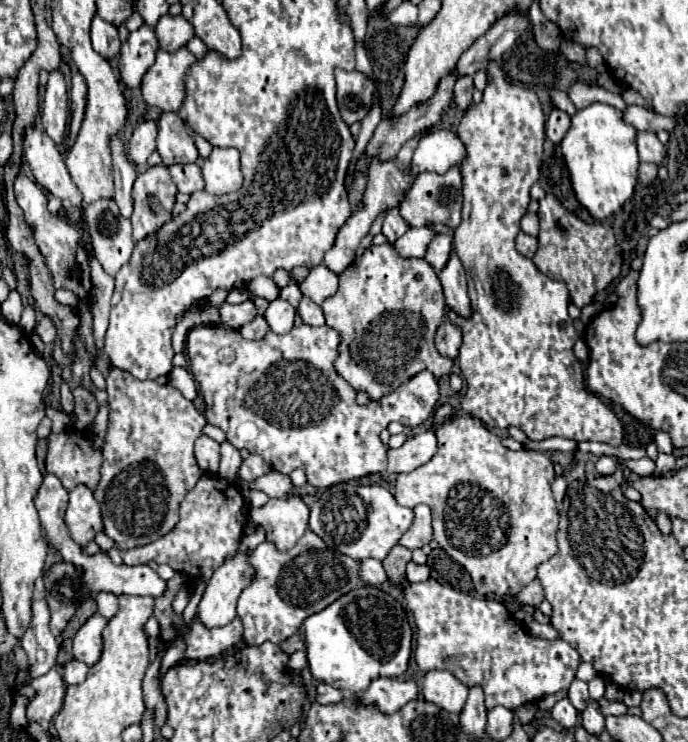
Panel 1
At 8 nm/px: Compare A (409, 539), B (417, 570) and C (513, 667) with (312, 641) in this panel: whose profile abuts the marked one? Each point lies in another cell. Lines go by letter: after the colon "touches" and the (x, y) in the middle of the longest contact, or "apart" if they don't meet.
A: apart
B: apart
C: touches (413, 645)

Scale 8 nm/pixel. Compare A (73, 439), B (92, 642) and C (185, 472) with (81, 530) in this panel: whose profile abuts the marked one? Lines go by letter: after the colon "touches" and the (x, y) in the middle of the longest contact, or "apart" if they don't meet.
A: touches (83, 485)
B: apart
C: touches (100, 509)

